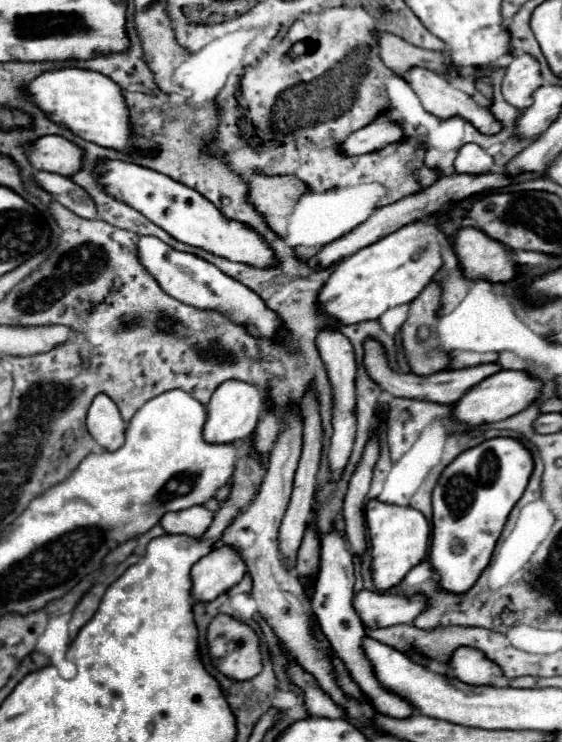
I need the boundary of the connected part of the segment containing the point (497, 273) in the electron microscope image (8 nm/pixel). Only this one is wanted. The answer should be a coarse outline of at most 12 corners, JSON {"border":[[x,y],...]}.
{"border":[[475,227],[453,235],[467,279],[505,283],[509,249]]}

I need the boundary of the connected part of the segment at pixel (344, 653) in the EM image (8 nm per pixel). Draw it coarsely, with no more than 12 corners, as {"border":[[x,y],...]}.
{"border":[[337,533],[321,537],[311,599],[333,651],[375,711],[413,707],[381,689],[361,651],[353,599],[353,561]]}

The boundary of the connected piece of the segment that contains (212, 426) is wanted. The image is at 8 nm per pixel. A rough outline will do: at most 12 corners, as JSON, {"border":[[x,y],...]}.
{"border":[[225,381],[207,405],[203,439],[235,445],[255,431],[263,395]]}

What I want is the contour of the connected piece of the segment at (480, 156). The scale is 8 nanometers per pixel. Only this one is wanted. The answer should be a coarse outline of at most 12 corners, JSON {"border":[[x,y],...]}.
{"border":[[467,143],[455,157],[455,171],[479,175],[495,169],[479,145]]}

